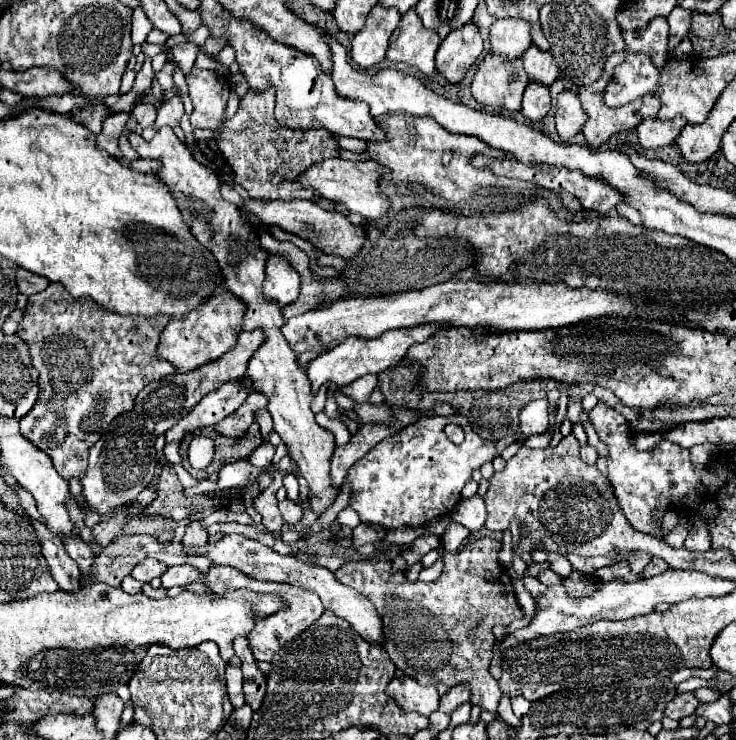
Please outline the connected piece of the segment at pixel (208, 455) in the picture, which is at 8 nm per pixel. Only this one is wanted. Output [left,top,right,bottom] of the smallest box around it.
[188,437,214,471]

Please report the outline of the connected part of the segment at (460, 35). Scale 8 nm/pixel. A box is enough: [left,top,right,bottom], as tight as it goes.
[436,23,482,83]

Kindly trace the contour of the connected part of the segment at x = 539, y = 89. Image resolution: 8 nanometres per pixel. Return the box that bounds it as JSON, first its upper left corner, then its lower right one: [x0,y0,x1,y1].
[522,83,550,121]

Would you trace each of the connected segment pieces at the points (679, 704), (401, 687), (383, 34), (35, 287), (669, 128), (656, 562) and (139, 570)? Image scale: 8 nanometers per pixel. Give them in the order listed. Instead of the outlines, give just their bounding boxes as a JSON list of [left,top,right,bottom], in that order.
[[666,693,700,721],[388,677,440,717],[352,3,400,69],[18,269,50,297],[638,117,686,149],[644,559,668,579],[130,559,166,583]]

